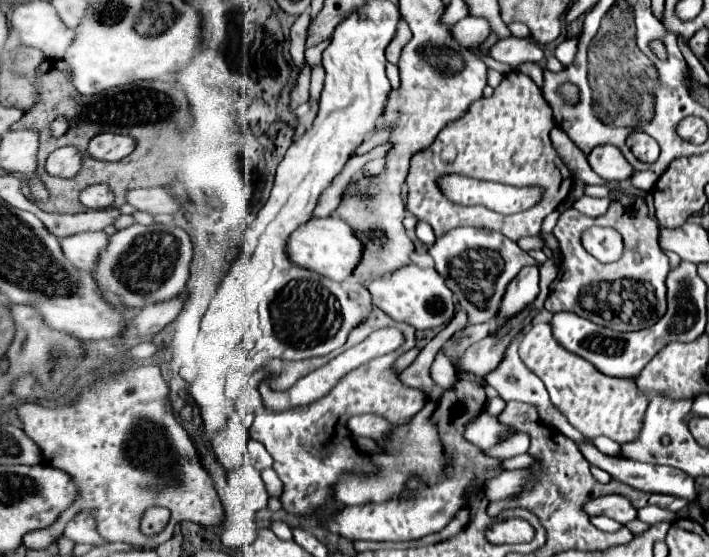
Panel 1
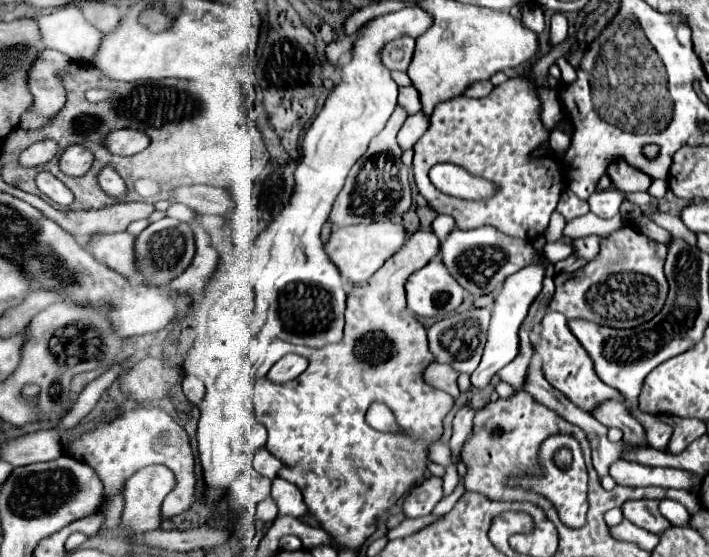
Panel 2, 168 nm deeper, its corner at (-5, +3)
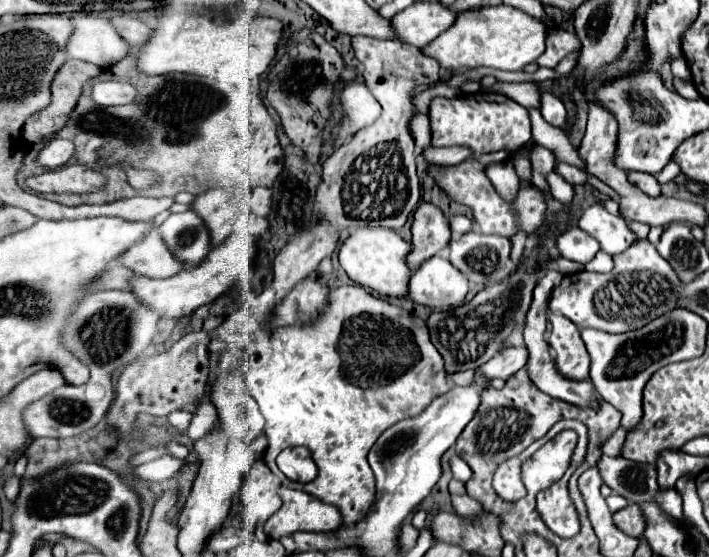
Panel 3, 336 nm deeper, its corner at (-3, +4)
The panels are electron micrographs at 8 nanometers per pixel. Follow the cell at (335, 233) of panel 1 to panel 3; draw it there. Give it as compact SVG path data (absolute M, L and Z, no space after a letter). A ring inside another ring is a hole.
M358 228L340 248L340 264L346 270L346 274L358 282L364 288L372 288L384 296L390 298L408 298L408 280L412 276L412 270L406 264L406 256L410 254L412 246L408 242L404 242L394 230L390 228Z

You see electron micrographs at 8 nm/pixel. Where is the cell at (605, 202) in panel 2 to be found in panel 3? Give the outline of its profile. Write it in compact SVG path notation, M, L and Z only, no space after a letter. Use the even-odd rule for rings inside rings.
M600 204L590 206L580 216L578 226L590 236L594 236L600 242L602 250L608 254L624 252L630 244L634 244L634 240L638 240L622 218L606 212L606 208Z

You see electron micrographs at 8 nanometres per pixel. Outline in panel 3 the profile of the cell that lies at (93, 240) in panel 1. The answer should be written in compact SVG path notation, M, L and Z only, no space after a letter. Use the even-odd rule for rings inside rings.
M156 230L124 252L120 264L148 278L170 278L184 270L184 264L166 248L166 242Z

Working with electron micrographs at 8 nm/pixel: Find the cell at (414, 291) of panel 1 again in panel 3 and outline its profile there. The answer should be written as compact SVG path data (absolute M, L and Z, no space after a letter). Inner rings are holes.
M432 256L420 264L410 278L410 298L432 308L460 306L468 292L468 280L442 256Z

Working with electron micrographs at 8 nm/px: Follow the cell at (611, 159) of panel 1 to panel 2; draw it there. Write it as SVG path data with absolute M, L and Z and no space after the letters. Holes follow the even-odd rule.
M616 161L616 165L608 165L608 177L612 185L624 193L628 191L646 191L650 187L650 177L640 169L632 169L626 161Z

